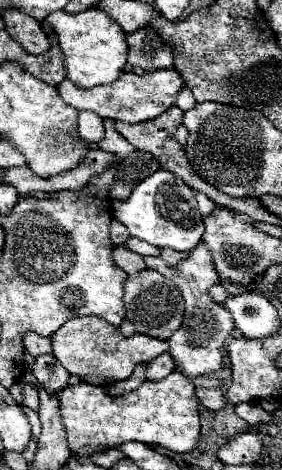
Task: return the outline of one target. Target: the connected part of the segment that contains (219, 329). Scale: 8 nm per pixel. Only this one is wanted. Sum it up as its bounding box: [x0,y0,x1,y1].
[144,243,234,377]

